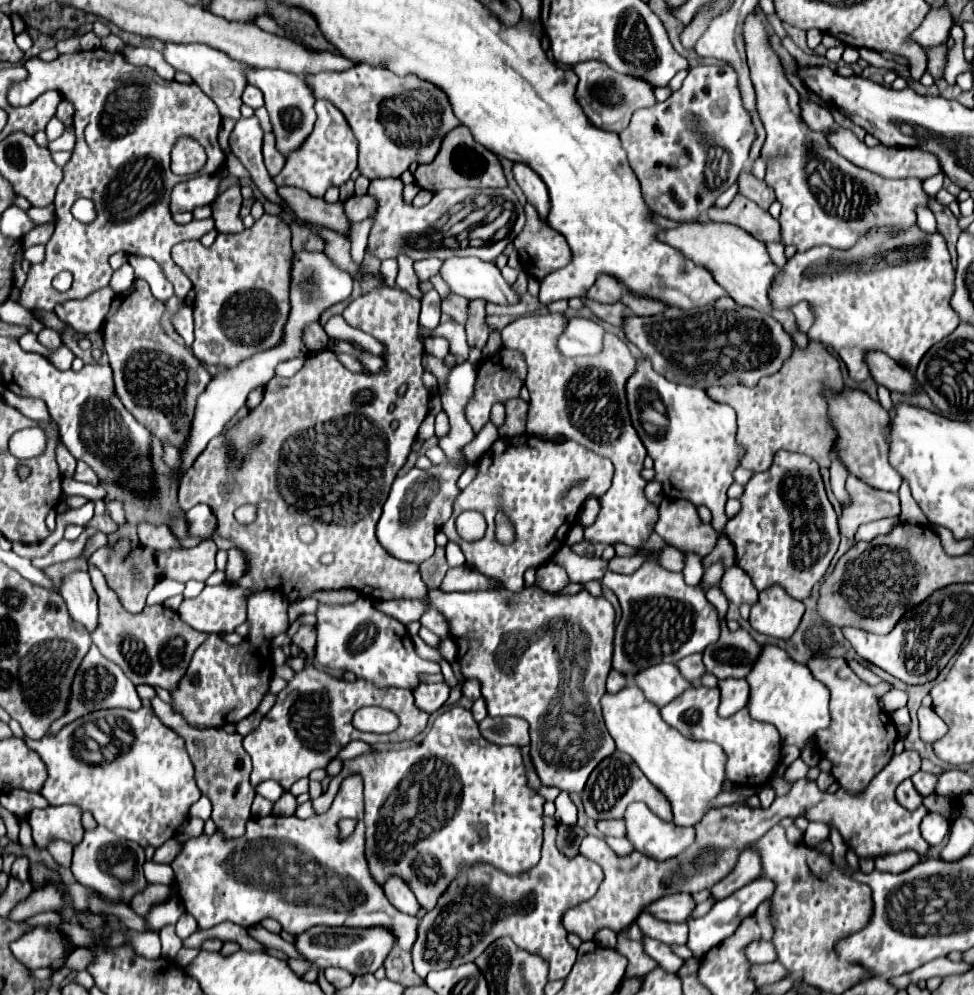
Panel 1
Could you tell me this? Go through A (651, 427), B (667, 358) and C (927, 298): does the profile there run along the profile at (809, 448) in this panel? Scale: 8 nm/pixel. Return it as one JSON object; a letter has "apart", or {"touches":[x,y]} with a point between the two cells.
{"A":{"touches":[736,422]},"B":{"touches":[759,380]},"C":{"touches":[819,341]}}

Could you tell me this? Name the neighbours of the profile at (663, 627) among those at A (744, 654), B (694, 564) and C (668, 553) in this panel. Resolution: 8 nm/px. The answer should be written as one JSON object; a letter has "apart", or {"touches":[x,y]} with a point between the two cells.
{"A":{"touches":[712,643]},"B":{"touches":[687,582]},"C":{"touches":[668,569]}}

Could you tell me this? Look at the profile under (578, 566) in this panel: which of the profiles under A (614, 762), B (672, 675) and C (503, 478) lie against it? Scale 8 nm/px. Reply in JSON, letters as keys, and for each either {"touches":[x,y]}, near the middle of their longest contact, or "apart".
{"A":"apart","B":"apart","C":{"touches":[555,552]}}

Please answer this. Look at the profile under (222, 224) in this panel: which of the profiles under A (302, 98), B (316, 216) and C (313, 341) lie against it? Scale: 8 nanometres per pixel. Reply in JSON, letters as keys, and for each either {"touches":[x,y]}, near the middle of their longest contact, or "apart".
{"A":"apart","B":"apart","C":"apart"}

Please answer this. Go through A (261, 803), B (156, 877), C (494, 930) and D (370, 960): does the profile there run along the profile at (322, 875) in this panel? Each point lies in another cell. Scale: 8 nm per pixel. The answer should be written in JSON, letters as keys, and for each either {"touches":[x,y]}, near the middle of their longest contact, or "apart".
{"A":{"touches":[260,816]},"B":{"touches":[173,872]},"C":{"touches":[416,936]},"D":{"touches":[351,927]}}

